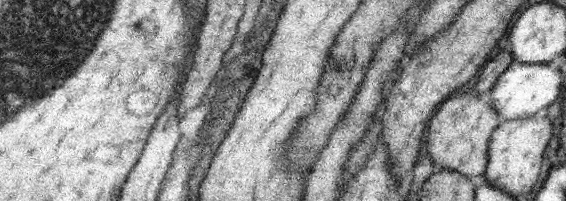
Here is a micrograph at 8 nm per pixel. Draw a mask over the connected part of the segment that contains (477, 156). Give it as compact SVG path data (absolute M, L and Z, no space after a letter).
M474 90L458 92L448 99L429 123L427 151L436 170L456 170L472 180L485 177L491 139L500 124L505 122L493 106L490 97Z

